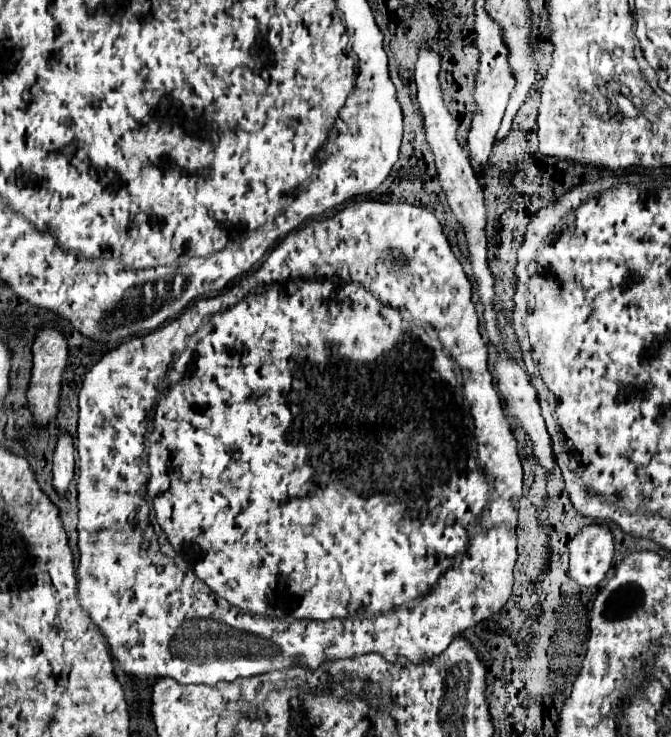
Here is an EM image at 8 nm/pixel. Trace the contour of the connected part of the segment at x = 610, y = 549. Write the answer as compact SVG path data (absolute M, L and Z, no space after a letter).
M585 525L569 545L569 571L581 587L595 587L603 581L615 555L611 527Z

